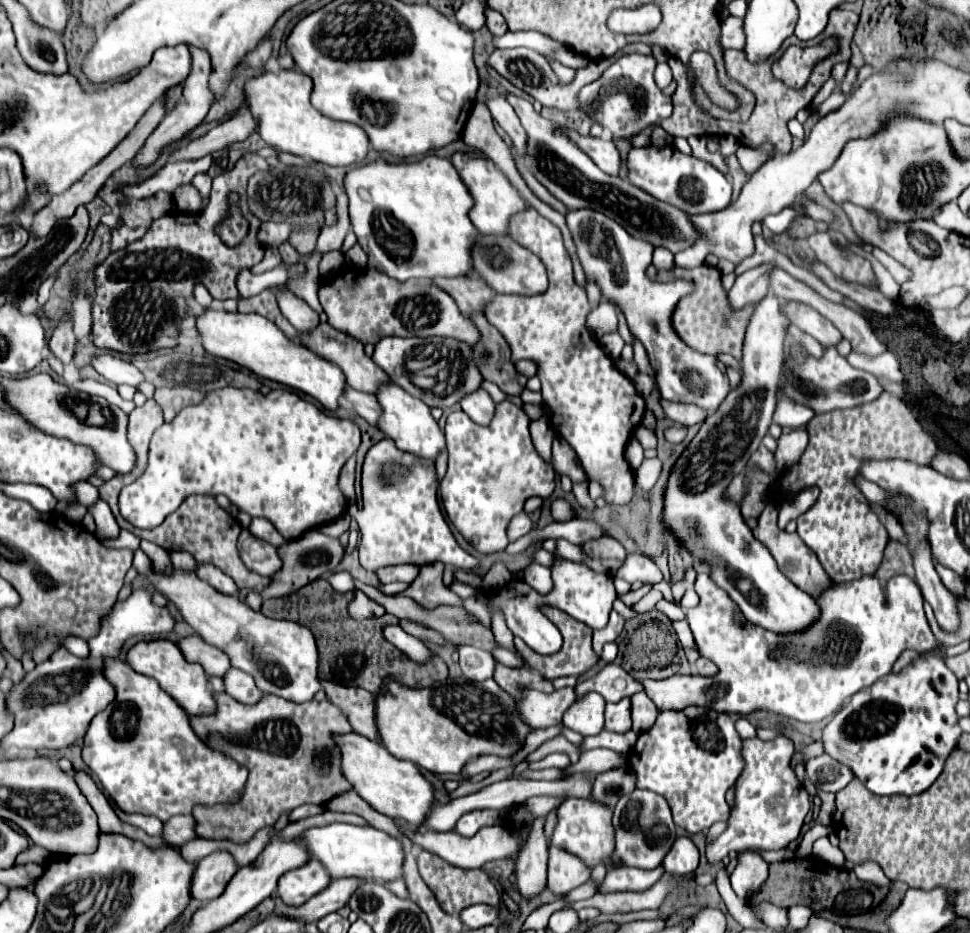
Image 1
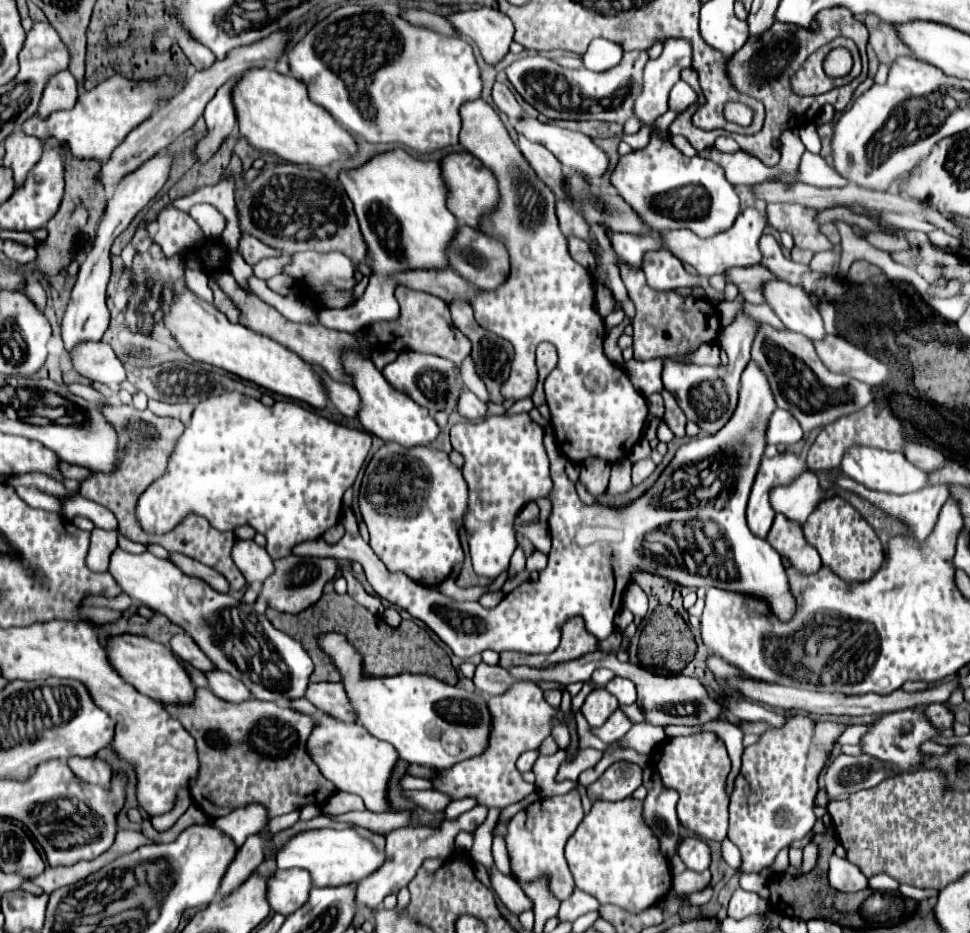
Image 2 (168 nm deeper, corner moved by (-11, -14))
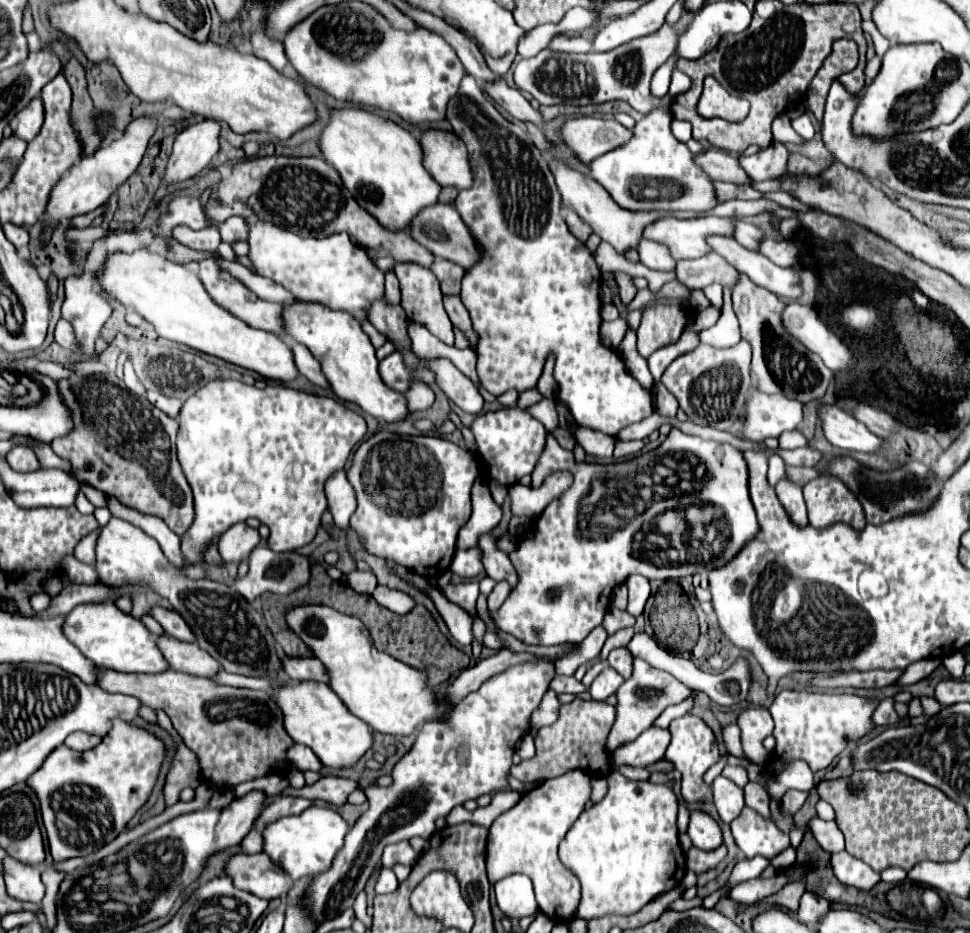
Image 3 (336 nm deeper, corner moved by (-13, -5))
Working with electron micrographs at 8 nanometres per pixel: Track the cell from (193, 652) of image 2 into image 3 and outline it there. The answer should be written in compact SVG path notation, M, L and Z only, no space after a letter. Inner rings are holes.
M154 607L150 615L164 627L164 631L170 637L174 637L178 641L186 641L186 643L192 643L194 641L194 633L190 631L190 627L186 625L186 621L176 611L168 611L168 609L162 609L162 607Z

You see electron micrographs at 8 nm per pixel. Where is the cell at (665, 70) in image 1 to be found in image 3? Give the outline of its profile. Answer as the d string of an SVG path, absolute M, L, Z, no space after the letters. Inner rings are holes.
M674 69L674 73L672 73L672 81L670 81L670 91L668 91L668 95L674 99L676 95L686 93L690 87L692 87L692 79L690 79L688 75L684 75L682 71Z

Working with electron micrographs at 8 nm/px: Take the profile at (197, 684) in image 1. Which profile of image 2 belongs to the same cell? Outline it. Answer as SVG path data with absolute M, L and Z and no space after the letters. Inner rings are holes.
M120 634L106 642L106 654L110 658L110 666L114 666L120 678L136 686L136 690L140 694L146 694L148 698L164 704L190 702L194 698L194 684L190 682L188 672L184 670L184 666L178 662L178 658L172 654L168 646L152 642L146 636Z

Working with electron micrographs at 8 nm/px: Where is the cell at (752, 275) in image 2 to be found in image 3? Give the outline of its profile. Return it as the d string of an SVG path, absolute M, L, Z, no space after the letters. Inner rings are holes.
M708 253L708 257L700 259L678 261L676 275L690 289L704 289L710 283L734 287L740 279L740 273L718 253Z

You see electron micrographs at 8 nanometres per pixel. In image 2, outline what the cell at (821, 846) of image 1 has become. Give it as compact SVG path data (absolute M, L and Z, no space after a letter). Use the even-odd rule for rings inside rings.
M838 856L830 858L828 878L830 886L834 886L840 892L860 892L868 888L868 878L860 872L860 868Z

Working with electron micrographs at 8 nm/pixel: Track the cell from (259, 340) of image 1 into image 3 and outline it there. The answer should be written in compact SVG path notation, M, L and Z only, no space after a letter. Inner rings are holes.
M138 249L134 253L114 253L108 257L102 275L98 277L100 287L122 301L124 305L136 307L136 311L160 331L160 337L188 345L196 351L220 357L238 367L260 373L266 379L294 381L298 369L294 363L292 349L274 333L254 329L242 319L234 317L228 309L220 307L204 289L202 281L190 269L168 261L162 255Z

